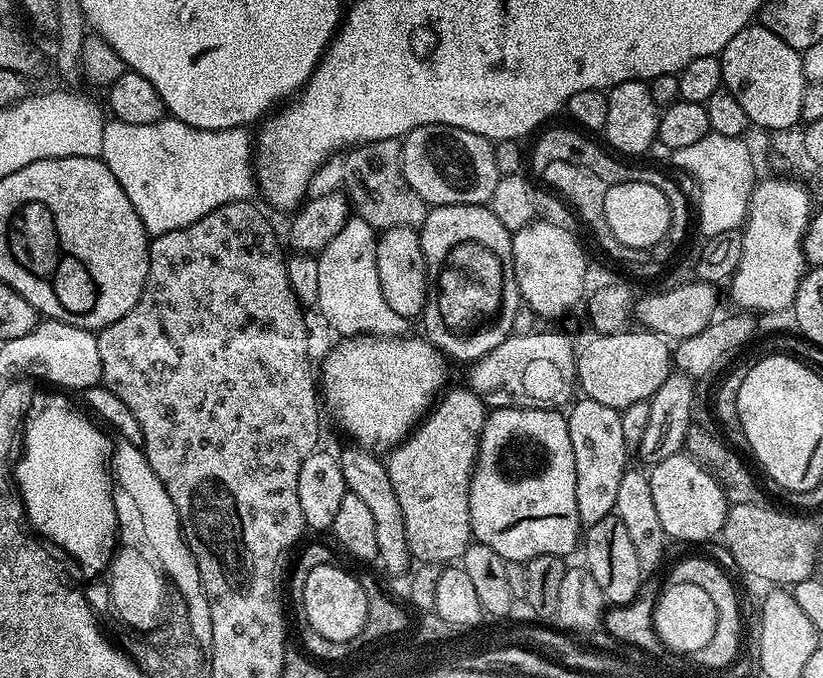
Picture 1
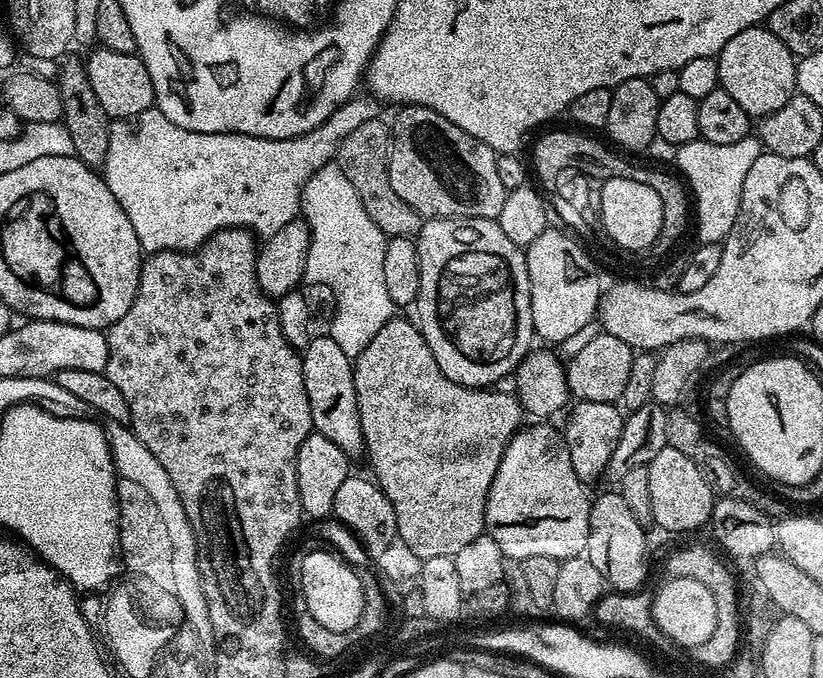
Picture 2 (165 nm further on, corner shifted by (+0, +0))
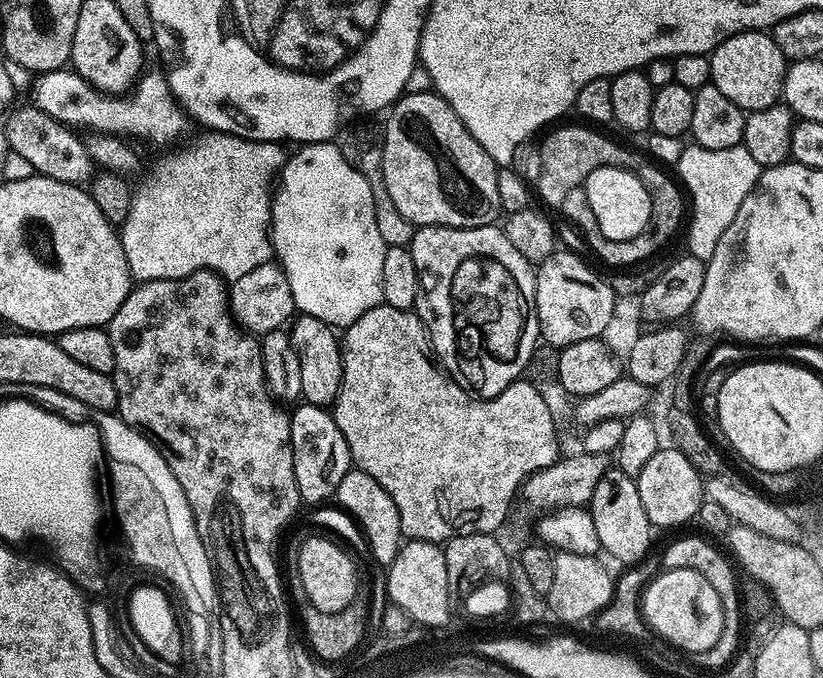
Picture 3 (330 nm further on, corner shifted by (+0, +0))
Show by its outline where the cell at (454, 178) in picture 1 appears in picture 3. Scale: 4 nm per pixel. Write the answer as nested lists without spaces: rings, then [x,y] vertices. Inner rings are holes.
[[[435,91],[407,93],[391,105],[387,116],[388,125],[382,128],[382,174],[386,190],[390,194],[390,202],[398,206],[398,214],[402,214],[402,218],[406,218],[414,226],[441,228],[487,228],[501,219],[496,177],[498,166],[492,161],[490,154],[482,150],[474,134],[466,130],[462,118],[454,114],[452,107],[441,96],[437,96]]]

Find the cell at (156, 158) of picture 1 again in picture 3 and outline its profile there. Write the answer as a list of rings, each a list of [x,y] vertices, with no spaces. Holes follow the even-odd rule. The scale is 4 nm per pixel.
[[[211,130],[205,131],[203,134],[205,136],[190,141],[185,148],[158,157],[153,162],[152,169],[148,173],[145,171],[139,177],[139,179],[141,178],[140,185],[138,183],[135,185],[130,214],[124,219],[123,225],[119,229],[120,241],[124,247],[128,268],[132,271],[133,281],[177,280],[178,278],[186,278],[195,272],[211,270],[225,281],[231,282],[242,278],[242,274],[250,274],[250,270],[254,270],[254,266],[262,266],[273,259],[272,198],[274,195],[274,181],[277,179],[280,169],[284,167],[286,152],[280,149],[283,147],[279,143],[270,140],[248,140],[245,136],[232,136],[229,132],[213,132]]]

